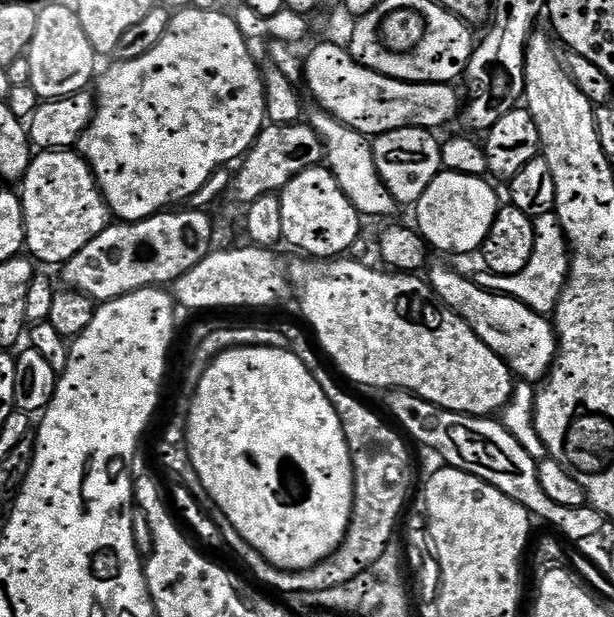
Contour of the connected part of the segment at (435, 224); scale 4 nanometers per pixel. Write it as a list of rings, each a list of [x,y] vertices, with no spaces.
[[[442,170],[431,180],[427,190],[414,205],[416,229],[432,249],[453,254],[475,253],[482,247],[488,236],[496,214],[500,210],[494,188],[488,179],[465,175],[453,170]]]

